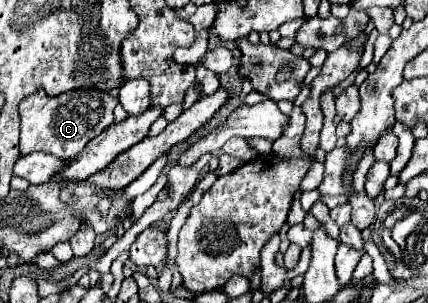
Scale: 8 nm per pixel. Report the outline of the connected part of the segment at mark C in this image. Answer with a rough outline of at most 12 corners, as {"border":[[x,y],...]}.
{"border":[[44,89],[20,103],[20,155],[64,161],[112,125],[118,97]]}

